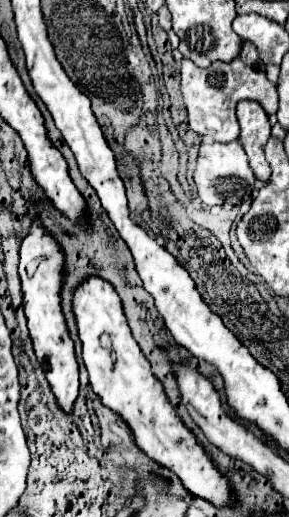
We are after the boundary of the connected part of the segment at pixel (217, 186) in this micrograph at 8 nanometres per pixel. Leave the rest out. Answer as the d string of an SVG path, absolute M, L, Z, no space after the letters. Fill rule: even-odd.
M238 140L226 142L226 144L224 142L204 142L200 146L194 182L198 188L198 196L208 206L216 206L216 204L224 204L224 202L240 204L244 198L248 198L252 194L256 176L248 164L246 152Z

